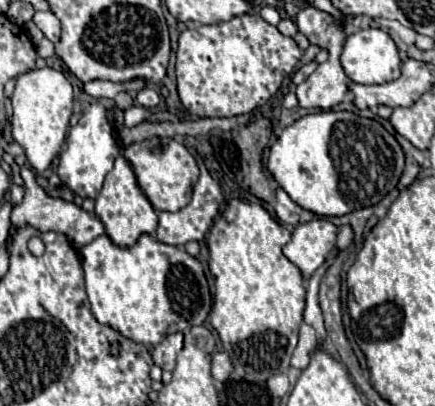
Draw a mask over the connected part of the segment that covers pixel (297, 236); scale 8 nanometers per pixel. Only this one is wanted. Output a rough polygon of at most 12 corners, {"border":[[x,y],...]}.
{"border":[[325,218],[299,224],[283,254],[309,280],[337,242]]}

